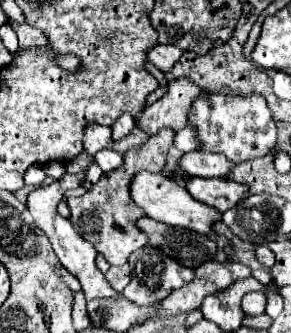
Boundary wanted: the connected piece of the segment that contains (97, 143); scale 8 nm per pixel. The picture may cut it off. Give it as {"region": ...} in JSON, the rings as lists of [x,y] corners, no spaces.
{"region":[[[90,122],[84,130],[84,152],[92,158],[90,162],[94,162],[94,154],[102,148],[106,148],[110,144],[110,136],[112,136],[112,128]]]}

